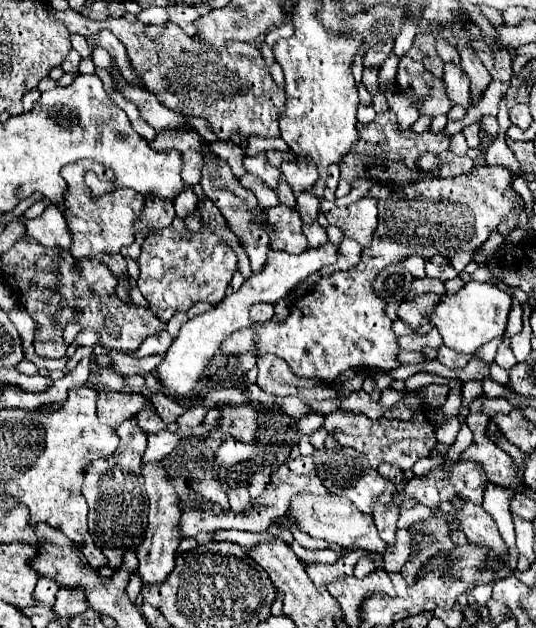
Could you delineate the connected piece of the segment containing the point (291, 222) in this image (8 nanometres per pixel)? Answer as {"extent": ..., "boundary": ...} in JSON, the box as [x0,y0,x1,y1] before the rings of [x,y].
{"extent":[267,204,307,254],"boundary":[[[277,204],[267,210],[267,222],[273,224],[275,232],[271,236],[271,248],[289,254],[299,254],[307,248],[307,238],[301,232],[299,214],[295,208]]]}

